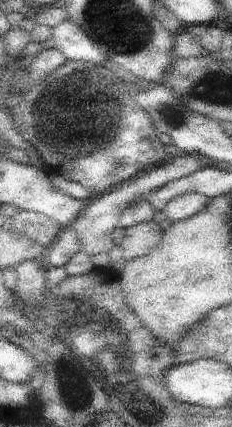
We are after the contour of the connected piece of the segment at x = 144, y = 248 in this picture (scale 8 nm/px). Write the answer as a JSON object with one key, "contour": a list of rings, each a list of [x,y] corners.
{"contour":[[[155,220],[137,223],[125,230],[123,242],[120,244],[125,262],[147,256],[157,248],[163,233],[162,227]]]}

